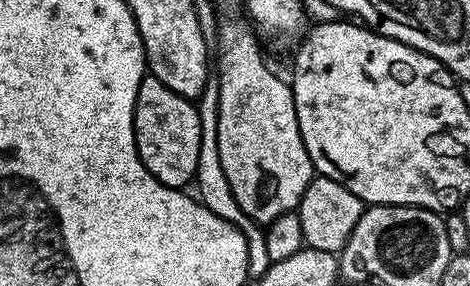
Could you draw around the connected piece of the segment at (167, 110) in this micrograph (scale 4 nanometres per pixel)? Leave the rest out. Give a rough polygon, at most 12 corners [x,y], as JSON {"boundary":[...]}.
{"boundary":[[144,75],[135,103],[141,162],[165,186],[194,181],[199,109]]}

